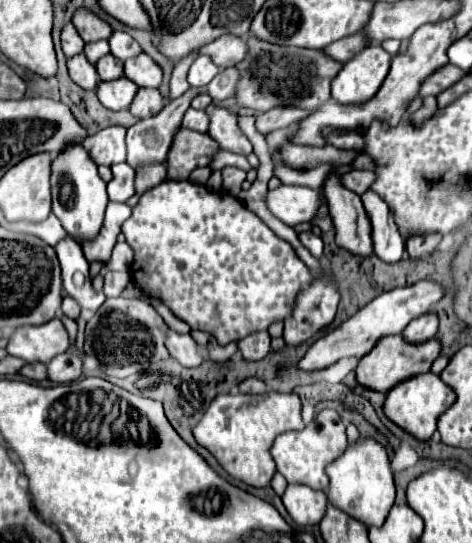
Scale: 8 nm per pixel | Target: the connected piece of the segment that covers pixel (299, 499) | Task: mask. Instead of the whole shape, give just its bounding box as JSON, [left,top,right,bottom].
[281,483,327,525]

